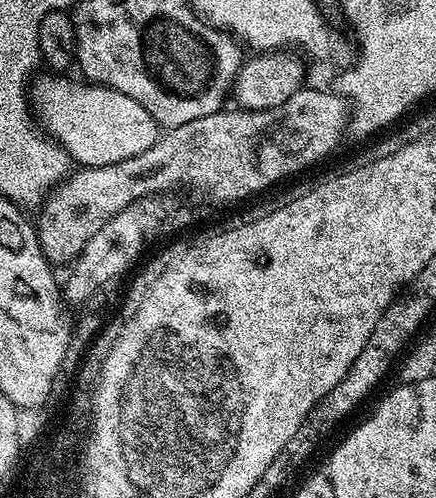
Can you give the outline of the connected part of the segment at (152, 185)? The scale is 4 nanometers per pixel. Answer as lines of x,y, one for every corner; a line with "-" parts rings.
303,88
284,104
271,110
244,110
241,108
223,108
212,116
200,116
200,120
188,120
188,124
180,124
167,129
158,137
156,144
140,156
132,156
128,160
120,160
116,164
107,166
91,166
77,169
71,173
65,182
55,186
42,203
36,229
40,248
44,252
46,261
51,264
57,262
73,263
82,253
84,244
116,216
128,204
141,198
165,195
166,190
175,187
175,182
190,182
190,185
202,186
202,189
213,191
218,198
237,198
242,194
249,194
251,190
258,190
273,182
274,178
285,174
287,177
296,176
305,166
326,158
338,146
342,133
348,130
348,103
341,94
326,90
309,90

